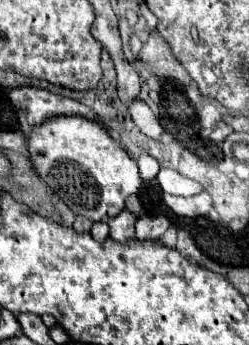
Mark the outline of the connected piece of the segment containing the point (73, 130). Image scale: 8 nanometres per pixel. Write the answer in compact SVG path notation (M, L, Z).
M52 116L30 128L28 154L38 178L74 212L88 220L108 220L124 210L128 196L142 186L140 164L96 120L84 116Z

